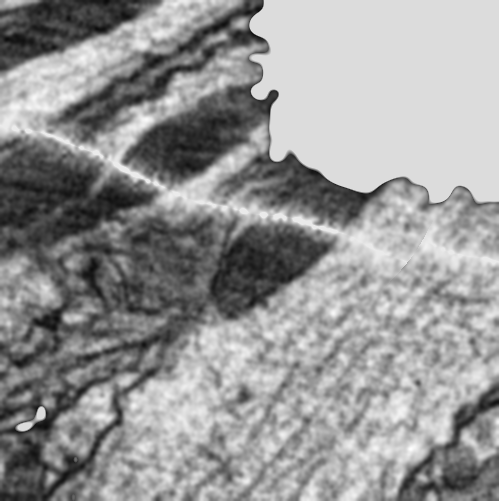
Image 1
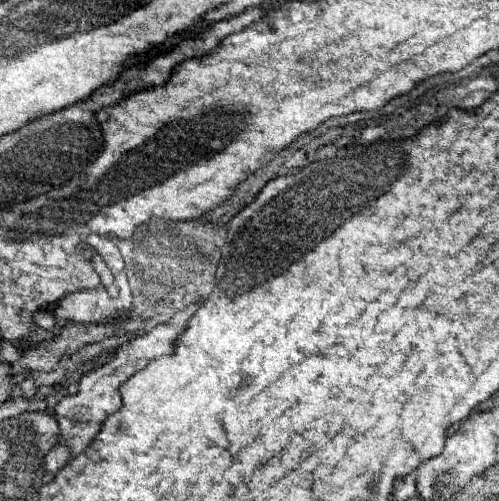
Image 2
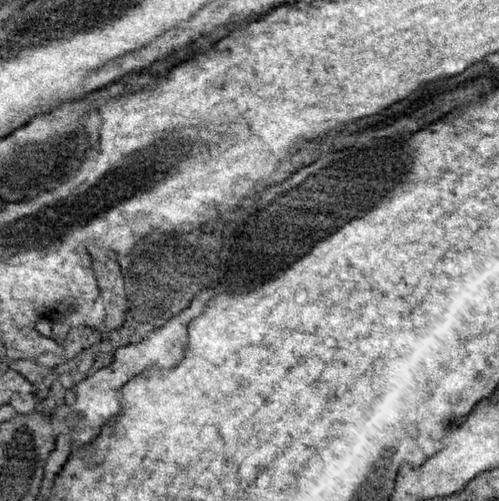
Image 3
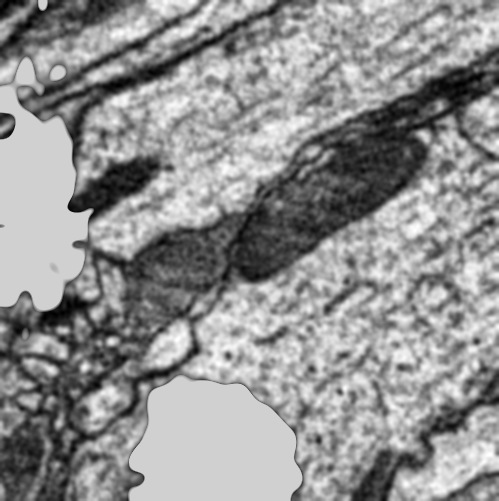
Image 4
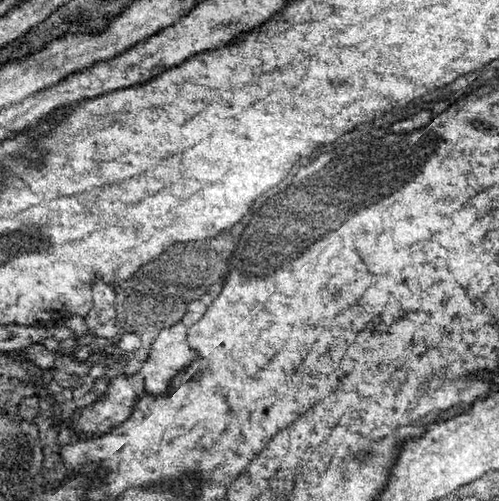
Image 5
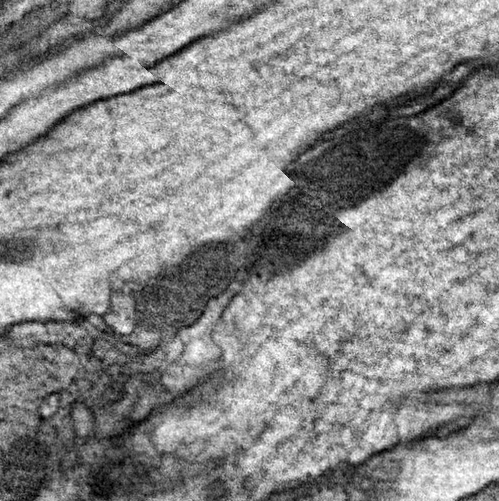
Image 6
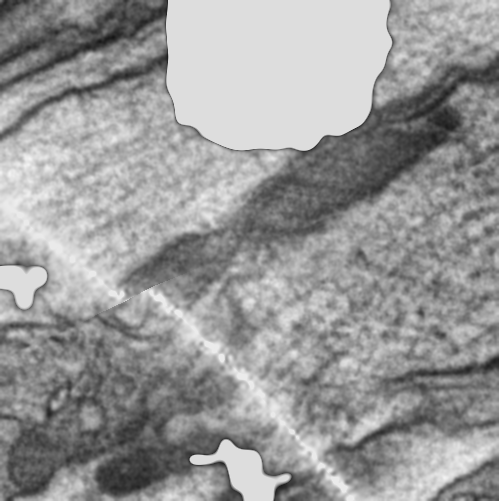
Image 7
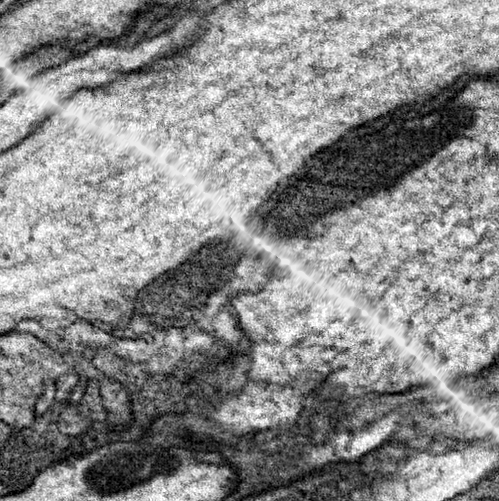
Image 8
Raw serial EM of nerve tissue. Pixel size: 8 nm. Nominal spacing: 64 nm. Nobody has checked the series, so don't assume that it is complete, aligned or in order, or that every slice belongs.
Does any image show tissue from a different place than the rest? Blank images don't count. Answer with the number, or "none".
none

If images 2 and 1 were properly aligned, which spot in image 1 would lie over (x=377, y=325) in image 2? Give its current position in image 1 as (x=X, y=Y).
(x=390, y=315)

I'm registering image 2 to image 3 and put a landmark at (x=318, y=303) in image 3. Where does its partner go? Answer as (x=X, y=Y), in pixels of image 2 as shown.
(x=322, y=299)

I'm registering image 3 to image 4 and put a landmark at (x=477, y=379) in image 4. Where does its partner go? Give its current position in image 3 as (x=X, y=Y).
(x=481, y=375)

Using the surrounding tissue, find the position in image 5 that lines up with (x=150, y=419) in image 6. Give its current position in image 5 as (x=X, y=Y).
(x=133, y=421)

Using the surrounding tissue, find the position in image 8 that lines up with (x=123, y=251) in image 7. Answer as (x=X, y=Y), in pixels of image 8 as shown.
(x=146, y=255)

